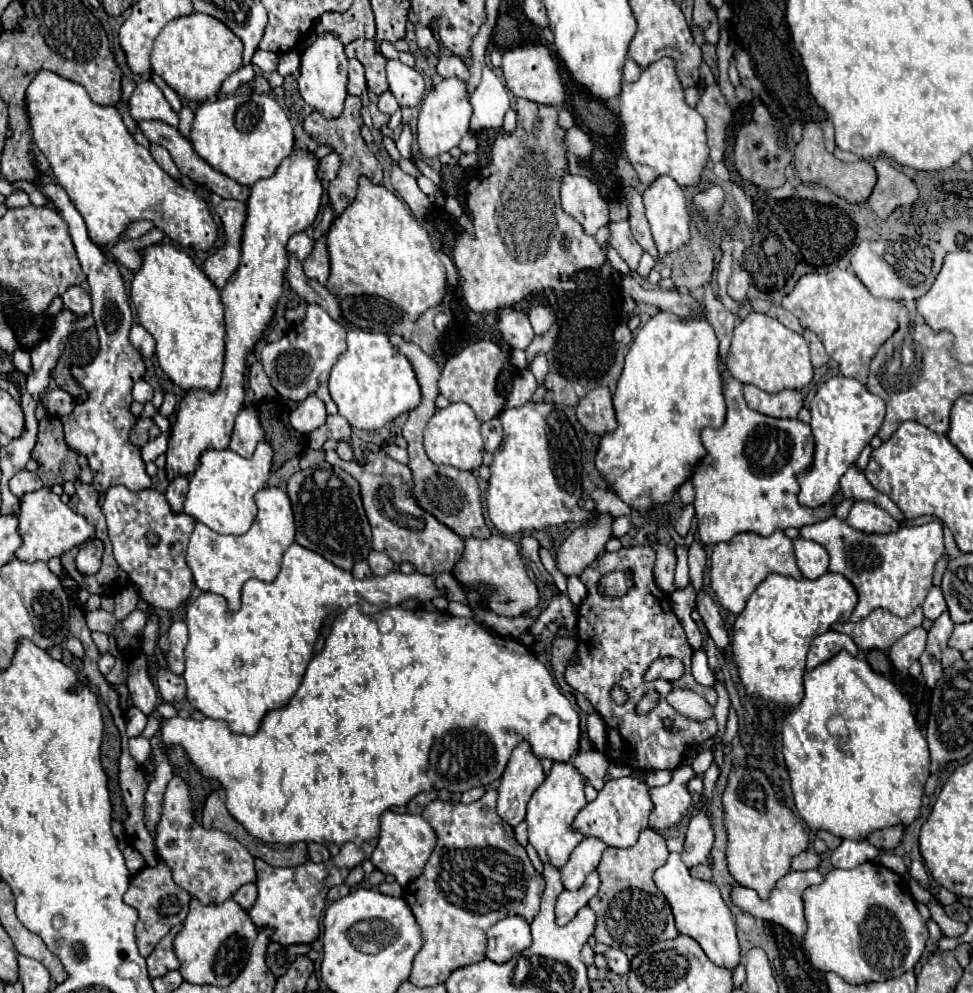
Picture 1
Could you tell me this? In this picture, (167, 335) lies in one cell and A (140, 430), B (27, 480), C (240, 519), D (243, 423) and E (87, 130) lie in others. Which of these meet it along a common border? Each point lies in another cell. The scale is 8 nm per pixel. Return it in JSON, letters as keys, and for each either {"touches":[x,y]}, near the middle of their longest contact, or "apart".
{"A":"apart","B":"apart","C":"apart","D":"apart","E":{"touches":[178,246]}}

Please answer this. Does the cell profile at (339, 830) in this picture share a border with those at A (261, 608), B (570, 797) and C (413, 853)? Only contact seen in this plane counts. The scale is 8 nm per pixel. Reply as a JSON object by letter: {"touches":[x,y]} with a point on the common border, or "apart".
{"A":{"touches":[268,713]},"B":{"touches":[562,761]},"C":{"touches":[379,822]}}

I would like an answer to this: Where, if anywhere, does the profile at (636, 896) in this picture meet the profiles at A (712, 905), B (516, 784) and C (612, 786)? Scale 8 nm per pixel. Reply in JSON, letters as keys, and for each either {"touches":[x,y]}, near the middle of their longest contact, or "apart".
{"A":{"touches":[664,895]},"B":"apart","C":{"touches":[629,846]}}

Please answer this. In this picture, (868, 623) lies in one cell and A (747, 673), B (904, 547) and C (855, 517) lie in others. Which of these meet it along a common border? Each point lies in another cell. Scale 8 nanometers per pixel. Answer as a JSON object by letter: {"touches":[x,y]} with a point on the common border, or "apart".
{"A":{"touches":[839,621]},"B":{"touches":[885,609]},"C":"apart"}

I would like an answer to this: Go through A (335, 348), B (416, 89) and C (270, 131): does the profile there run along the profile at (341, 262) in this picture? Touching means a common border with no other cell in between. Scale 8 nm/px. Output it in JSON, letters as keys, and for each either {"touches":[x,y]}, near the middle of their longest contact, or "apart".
{"A":"apart","B":"apart","C":"apart"}

